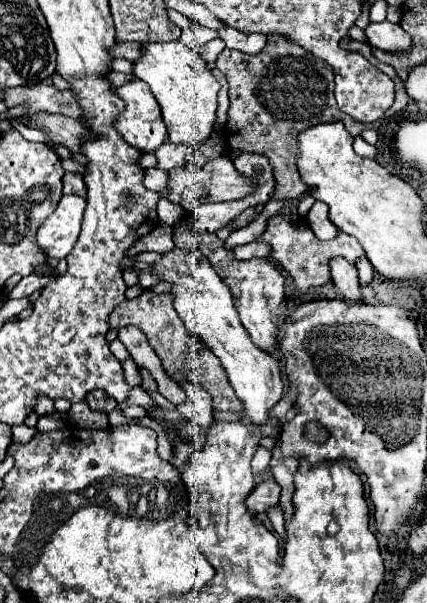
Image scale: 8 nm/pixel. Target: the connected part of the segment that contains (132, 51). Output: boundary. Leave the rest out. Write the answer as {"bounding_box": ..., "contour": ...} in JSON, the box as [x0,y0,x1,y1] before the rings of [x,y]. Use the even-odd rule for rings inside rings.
{"bounding_box":[111,43,139,59],"contour":[[[115,43],[115,47],[111,47],[111,55],[113,57],[123,57],[123,59],[139,59],[139,43]]]}

